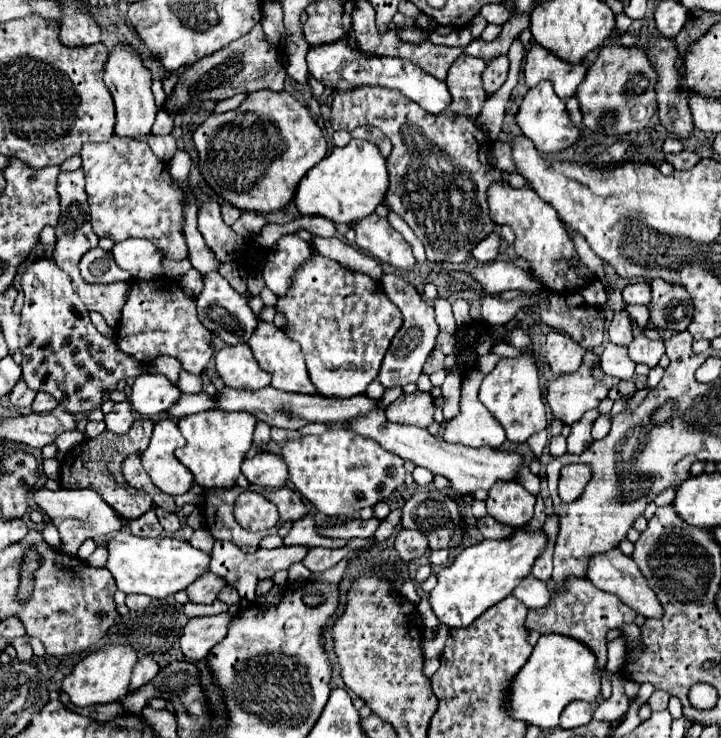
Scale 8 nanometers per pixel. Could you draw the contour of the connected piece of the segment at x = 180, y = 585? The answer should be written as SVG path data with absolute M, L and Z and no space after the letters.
M127 530L117 532L109 540L107 570L117 582L117 590L125 594L147 594L151 598L167 598L175 592L185 590L197 578L201 578L211 562L211 556L203 550L193 548L189 542L177 538L139 538L127 534Z

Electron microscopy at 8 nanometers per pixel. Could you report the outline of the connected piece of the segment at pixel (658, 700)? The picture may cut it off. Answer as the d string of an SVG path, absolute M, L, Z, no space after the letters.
M655 690L653 696L649 698L649 706L651 710L665 710L669 702L669 694L665 690Z

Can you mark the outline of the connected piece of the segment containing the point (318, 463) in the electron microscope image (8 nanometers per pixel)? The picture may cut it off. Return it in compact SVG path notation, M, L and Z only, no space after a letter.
M329 428L321 436L289 440L281 454L293 486L327 516L353 516L361 508L389 498L405 480L401 456L387 452L375 440L359 436L349 428Z

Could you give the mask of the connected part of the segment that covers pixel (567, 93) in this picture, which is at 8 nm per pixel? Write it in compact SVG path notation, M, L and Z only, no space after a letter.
M533 44L525 58L525 82L529 88L537 86L541 80L549 80L555 86L557 96L567 102L575 96L577 86L585 78L585 64L573 64L567 62L553 52L541 48L539 44Z

